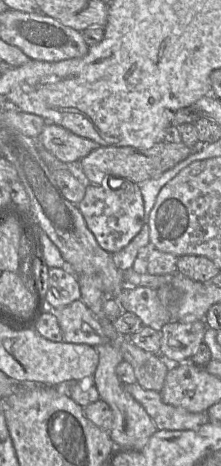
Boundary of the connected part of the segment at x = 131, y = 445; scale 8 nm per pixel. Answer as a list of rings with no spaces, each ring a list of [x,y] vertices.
[[[111,342],[94,347],[99,356],[98,366],[92,376],[101,400],[106,402],[114,414],[114,422],[109,432],[116,449],[141,449],[148,439],[158,430],[142,405],[126,390],[116,373],[116,368],[123,361],[121,351]]]

